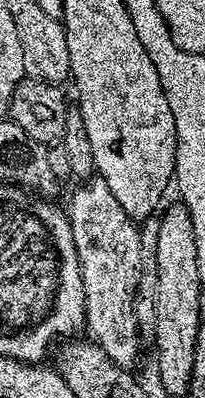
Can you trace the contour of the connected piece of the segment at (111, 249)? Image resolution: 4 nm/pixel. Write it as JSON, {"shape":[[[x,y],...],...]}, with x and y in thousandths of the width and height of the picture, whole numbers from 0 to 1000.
{"shape":[[[463,442],[454,450],[385,462],[385,475],[341,495],[332,543],[351,570],[351,595],[371,611],[371,636],[390,651],[390,686],[410,691],[410,756],[420,761],[415,824],[439,827],[434,844],[459,864],[483,867],[595,927],[649,930],[673,907],[673,852],[683,854],[678,817],[654,789],[654,754],[673,744],[673,704],[688,696],[688,651],[702,638],[693,585],[678,558],[585,520],[566,490],[507,460],[507,450]]]}

